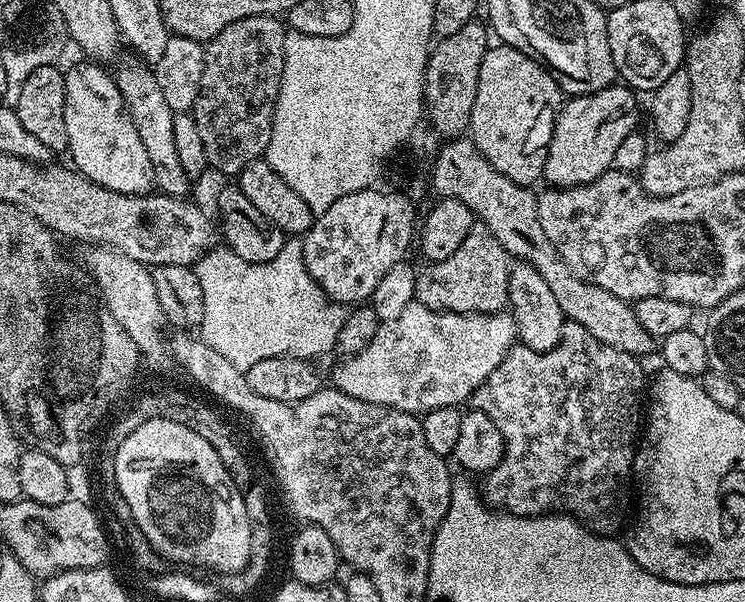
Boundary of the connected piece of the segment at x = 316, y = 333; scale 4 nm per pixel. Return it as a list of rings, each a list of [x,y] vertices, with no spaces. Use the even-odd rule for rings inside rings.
[[[285,239],[277,256],[257,264],[238,258],[227,246],[213,246],[196,261],[204,303],[199,335],[234,366],[246,370],[262,358],[317,358],[335,349],[338,330],[342,330],[349,309],[329,298],[310,278],[302,258],[303,245],[303,239]]]

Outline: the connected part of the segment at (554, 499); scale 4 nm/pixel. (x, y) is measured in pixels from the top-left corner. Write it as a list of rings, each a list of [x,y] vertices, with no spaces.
[[[565,319],[562,326],[562,338],[552,350],[539,352],[538,350],[530,350],[530,346],[519,342],[513,344],[512,349],[506,354],[506,358],[502,358],[502,362],[498,362],[498,366],[494,366],[490,378],[486,378],[486,382],[482,382],[482,386],[478,386],[478,390],[474,390],[474,394],[470,397],[471,407],[475,411],[486,414],[486,418],[490,418],[494,422],[494,426],[498,426],[504,443],[502,462],[498,462],[498,466],[494,466],[494,470],[483,473],[481,480],[484,481],[479,481],[478,484],[478,492],[485,505],[497,510],[507,510],[517,516],[567,514],[581,521],[584,527],[591,532],[616,534],[616,531],[623,526],[624,519],[626,519],[626,524],[630,516],[630,508],[628,512],[628,488],[630,492],[634,484],[632,461],[636,458],[638,447],[636,431],[639,428],[641,431],[642,428],[640,399],[644,396],[644,372],[640,369],[640,364],[641,361],[637,357],[618,350],[614,346],[606,346],[606,342],[598,342],[598,338],[594,338],[594,334],[590,334],[590,330],[585,330],[583,326],[578,326],[578,322],[570,319]]]

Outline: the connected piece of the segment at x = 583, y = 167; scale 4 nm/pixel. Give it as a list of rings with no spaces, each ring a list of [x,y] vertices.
[[[620,82],[585,96],[565,99],[548,143],[543,179],[554,188],[573,188],[594,182],[594,178],[609,171],[618,145],[626,134],[637,131],[636,99],[637,93]]]

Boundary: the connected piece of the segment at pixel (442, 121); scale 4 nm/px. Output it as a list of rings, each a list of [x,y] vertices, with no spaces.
[[[479,19],[466,22],[455,34],[439,37],[429,51],[424,71],[424,112],[437,137],[460,138],[470,129],[474,94],[478,94],[478,70],[482,70],[482,58],[490,47],[489,29],[480,23]]]

